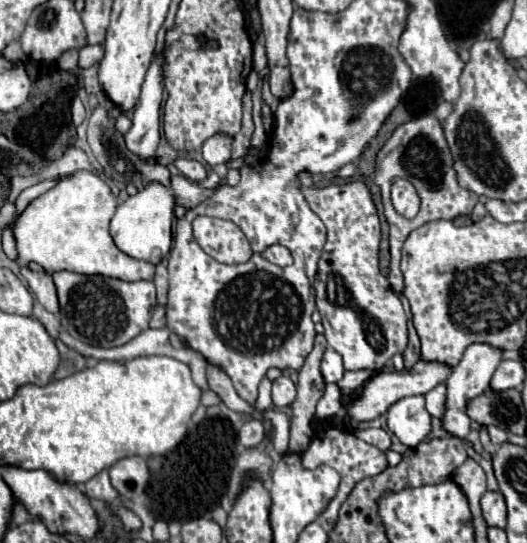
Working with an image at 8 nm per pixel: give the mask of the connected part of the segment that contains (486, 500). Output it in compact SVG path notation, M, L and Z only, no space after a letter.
M486 491L482 497L482 513L488 525L504 527L506 525L506 501L502 491Z

